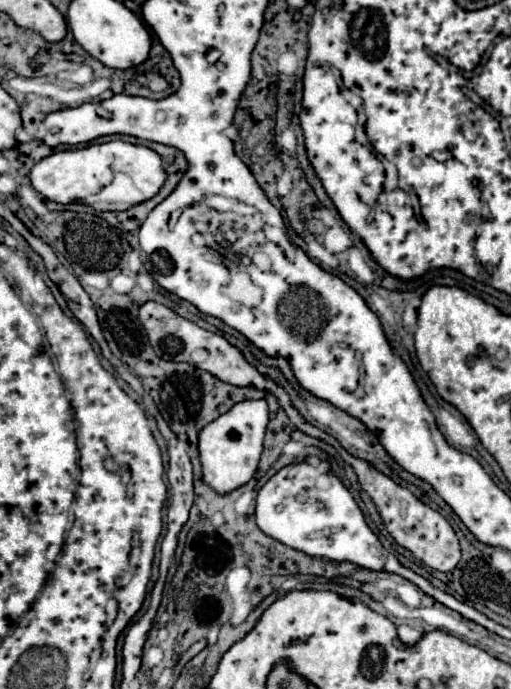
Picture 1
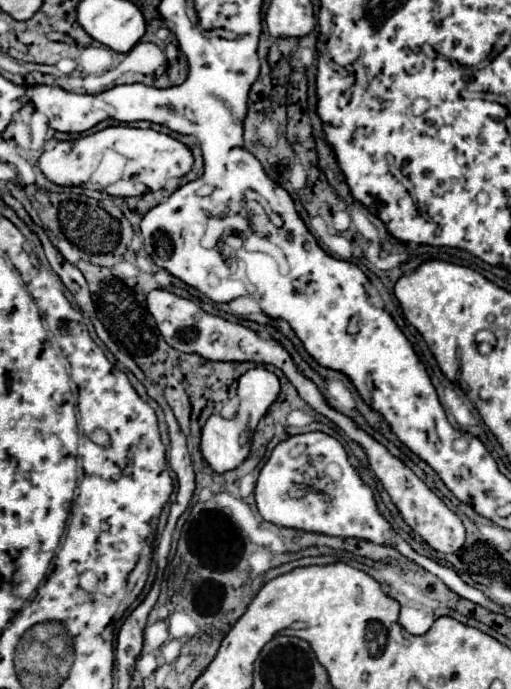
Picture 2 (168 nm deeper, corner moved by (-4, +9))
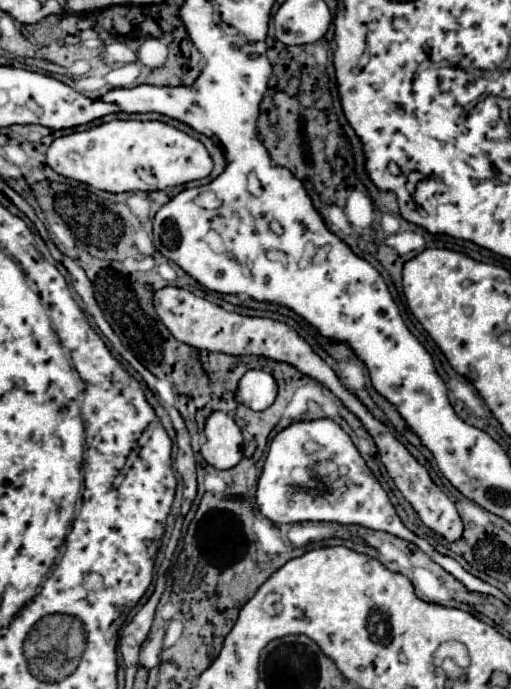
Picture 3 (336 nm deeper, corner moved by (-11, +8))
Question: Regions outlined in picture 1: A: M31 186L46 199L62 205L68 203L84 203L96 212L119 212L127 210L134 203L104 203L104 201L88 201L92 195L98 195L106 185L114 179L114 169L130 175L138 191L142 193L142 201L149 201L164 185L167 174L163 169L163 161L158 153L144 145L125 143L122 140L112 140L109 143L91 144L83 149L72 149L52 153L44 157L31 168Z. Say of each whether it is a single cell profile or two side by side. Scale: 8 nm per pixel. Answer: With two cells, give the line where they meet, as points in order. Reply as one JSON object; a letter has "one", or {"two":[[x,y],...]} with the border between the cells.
{"A":"one"}

